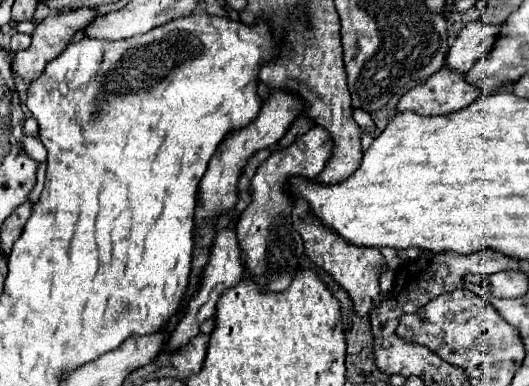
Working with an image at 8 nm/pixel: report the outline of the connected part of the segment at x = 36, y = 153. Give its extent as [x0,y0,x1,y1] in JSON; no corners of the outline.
[22,134,46,162]

